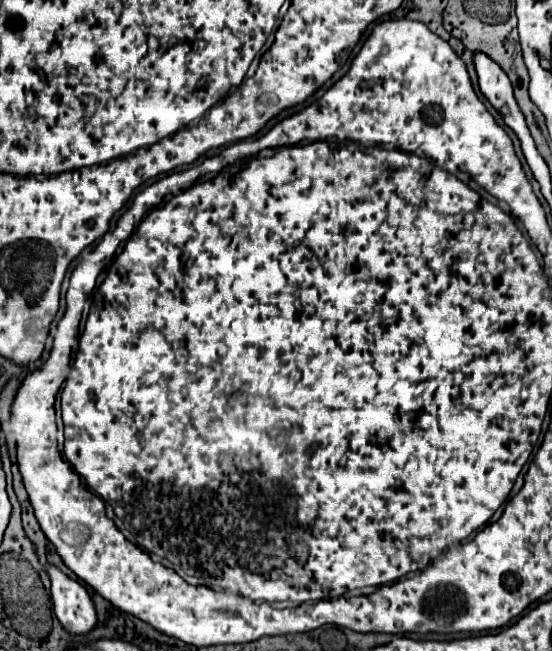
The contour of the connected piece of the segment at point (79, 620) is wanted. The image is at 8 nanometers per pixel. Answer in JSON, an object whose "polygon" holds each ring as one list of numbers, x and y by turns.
{"polygon":[[48,566,52,580,54,612,72,634,86,634,96,626,96,610,84,586,64,576,56,566]]}

